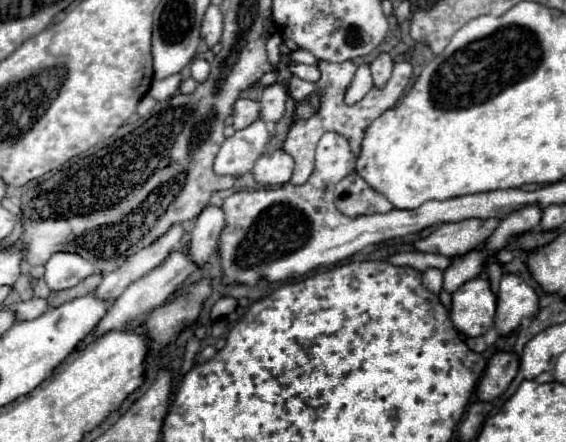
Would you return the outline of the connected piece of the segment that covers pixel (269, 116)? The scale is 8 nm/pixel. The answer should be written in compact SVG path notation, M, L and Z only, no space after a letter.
M276 82L268 88L264 88L264 94L260 98L260 114L266 122L278 122L284 116L286 110L286 100L288 100L288 84L286 82Z

